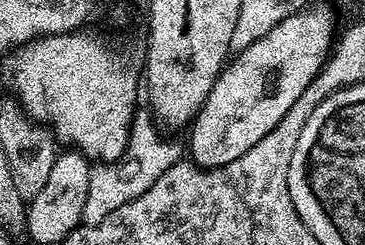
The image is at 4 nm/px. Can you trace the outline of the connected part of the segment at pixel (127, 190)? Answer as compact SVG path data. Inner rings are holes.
M138 113L133 116L133 124L129 126L129 144L120 158L114 163L98 162L89 172L89 188L87 189L87 205L83 205L82 224L98 223L107 217L119 205L127 205L135 197L147 193L171 165L175 165L183 155L183 147L164 139L162 128L155 122L152 114Z

